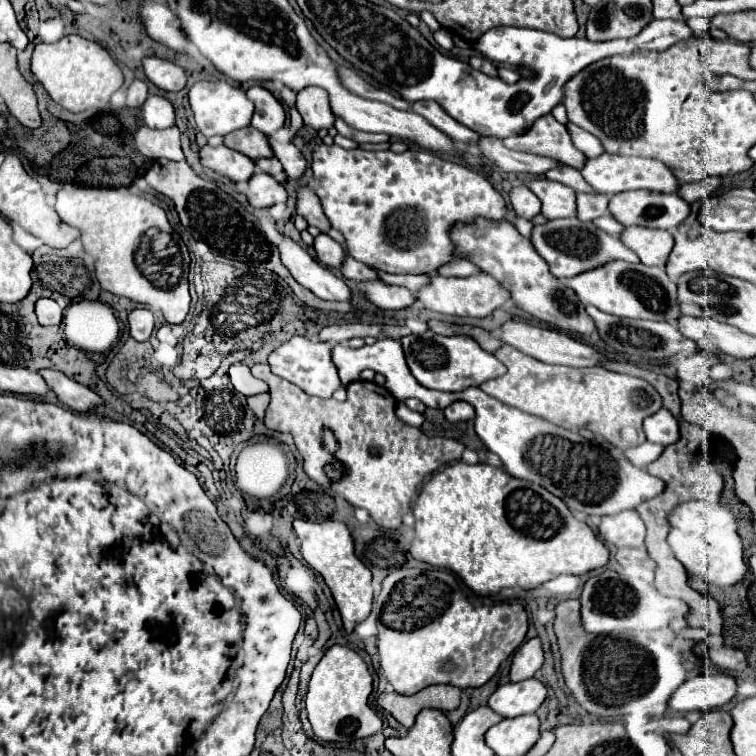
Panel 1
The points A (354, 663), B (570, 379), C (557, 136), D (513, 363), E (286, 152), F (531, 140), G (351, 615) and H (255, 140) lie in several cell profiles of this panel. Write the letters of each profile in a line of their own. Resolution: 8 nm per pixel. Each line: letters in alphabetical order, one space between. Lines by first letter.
A
B D
C F
E
G
H

